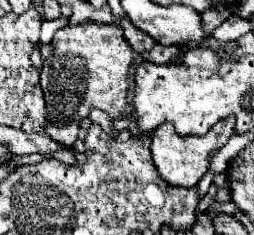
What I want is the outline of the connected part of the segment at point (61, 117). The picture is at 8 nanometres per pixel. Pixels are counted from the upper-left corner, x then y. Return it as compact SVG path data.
M83 22L79 26L65 26L53 36L53 52L43 62L41 88L49 110L47 134L73 146L81 128L81 120L89 116L93 108L105 110L117 130L135 128L133 106L129 102L129 74L135 62L135 52L123 36L123 28L117 24Z

